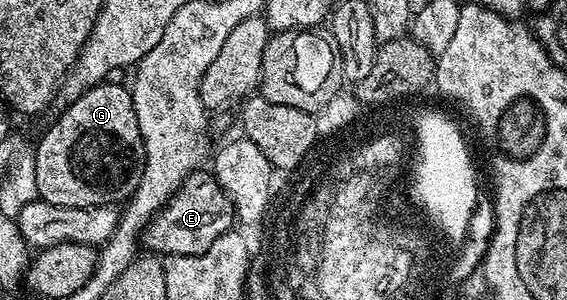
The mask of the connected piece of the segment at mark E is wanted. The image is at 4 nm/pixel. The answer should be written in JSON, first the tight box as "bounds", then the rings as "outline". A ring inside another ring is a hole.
{"bounds":[142,171,236,255],"outline":[[[197,171],[177,187],[174,196],[148,222],[142,234],[142,245],[156,255],[202,255],[202,251],[206,251],[218,235],[233,228],[232,221],[236,220],[236,208],[226,191],[216,182],[215,176],[208,171]]]}

